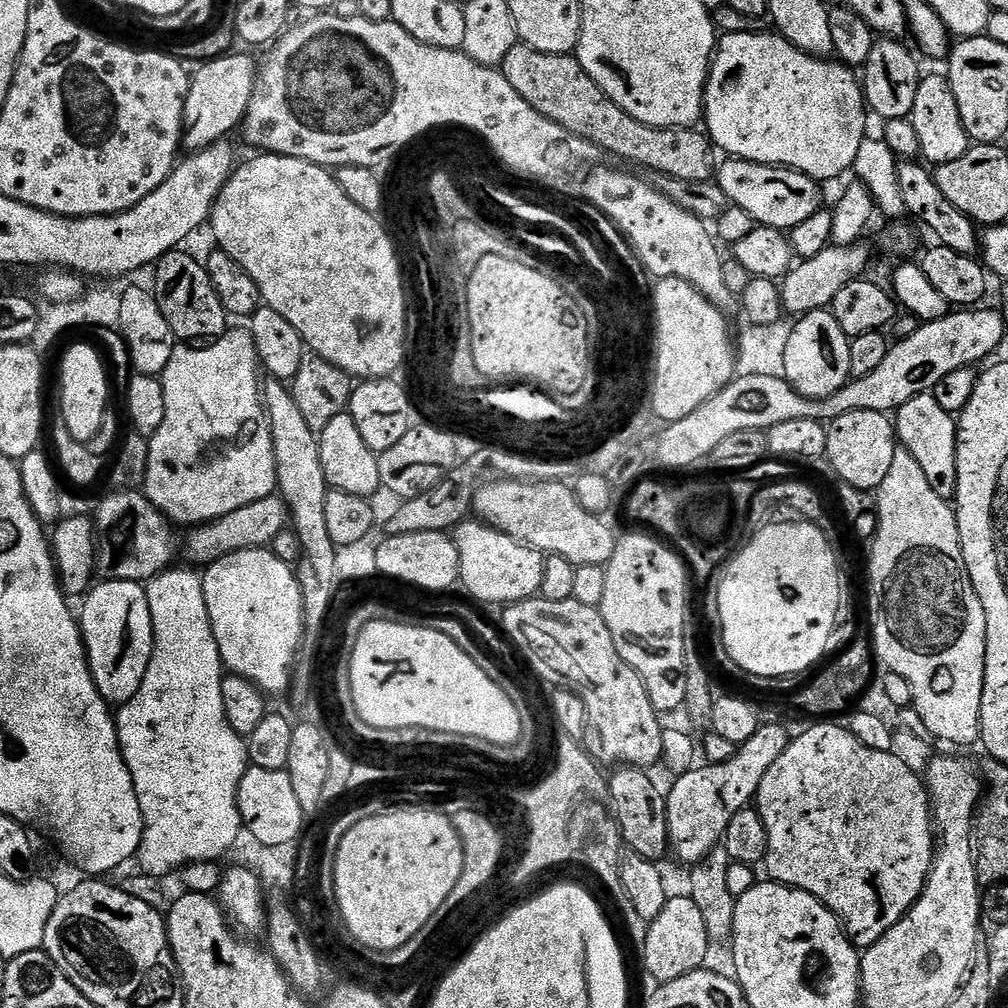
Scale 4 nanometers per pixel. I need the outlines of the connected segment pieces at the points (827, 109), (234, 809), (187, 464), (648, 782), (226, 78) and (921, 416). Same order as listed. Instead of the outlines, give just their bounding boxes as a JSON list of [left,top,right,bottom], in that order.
[[702,30,870,182],[115,582,250,878],[142,328,277,526],[608,766,670,862],[182,54,257,153],[894,392,958,498]]

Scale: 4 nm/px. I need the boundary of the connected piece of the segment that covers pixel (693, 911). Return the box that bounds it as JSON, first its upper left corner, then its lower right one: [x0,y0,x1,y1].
[642,894,708,984]

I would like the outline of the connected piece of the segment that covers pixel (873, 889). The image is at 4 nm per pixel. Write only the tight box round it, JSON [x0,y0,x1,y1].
[754,722,937,950]

